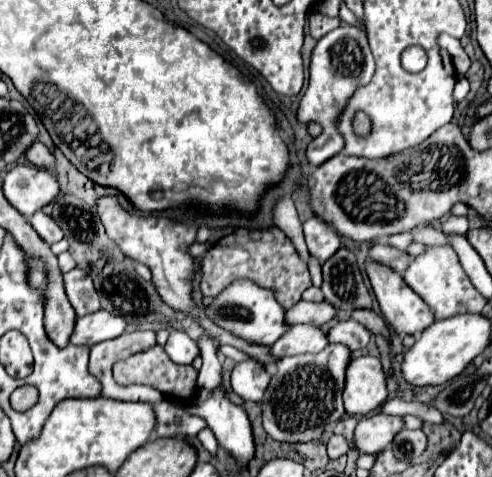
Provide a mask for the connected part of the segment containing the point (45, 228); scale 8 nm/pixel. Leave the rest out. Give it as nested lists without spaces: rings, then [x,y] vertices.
[[[35,212],[31,218],[29,218],[33,230],[47,242],[47,244],[55,244],[59,240],[63,240],[63,232],[61,228],[55,224],[55,220],[45,214],[45,212]]]

